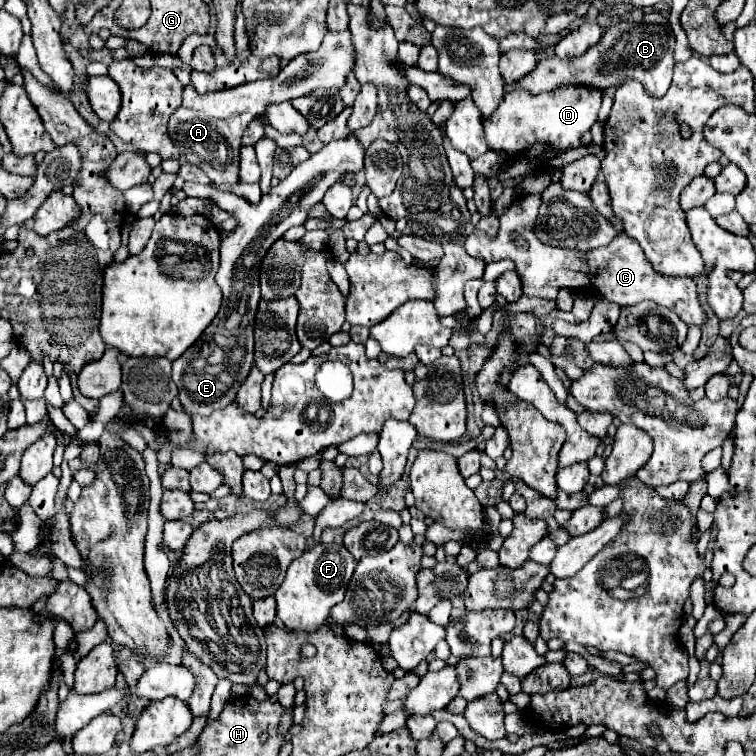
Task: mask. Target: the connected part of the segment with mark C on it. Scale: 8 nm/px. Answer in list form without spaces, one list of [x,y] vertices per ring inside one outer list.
[[[527,194],[527,196],[517,196],[515,202],[503,212],[501,216],[501,228],[497,232],[497,236],[489,236],[481,230],[475,230],[473,234],[467,236],[465,240],[465,250],[469,256],[473,258],[481,258],[485,264],[495,262],[495,260],[503,260],[509,258],[515,262],[515,268],[521,276],[523,282],[523,294],[525,296],[539,296],[539,298],[547,298],[547,300],[555,300],[559,290],[567,288],[575,294],[589,294],[593,298],[601,296],[609,302],[619,304],[621,308],[625,306],[633,306],[639,304],[643,300],[651,300],[655,304],[661,304],[669,310],[673,310],[685,324],[703,324],[705,322],[705,312],[701,308],[701,304],[697,302],[697,288],[693,278],[679,278],[679,276],[665,276],[661,272],[657,272],[649,260],[645,260],[645,254],[641,252],[641,246],[637,246],[631,238],[627,238],[624,232],[614,238],[609,246],[594,249],[588,252],[575,252],[575,250],[567,250],[567,248],[555,248],[555,246],[547,246],[543,244],[537,234],[535,234],[535,224],[537,224],[537,210],[541,208],[541,194]]]

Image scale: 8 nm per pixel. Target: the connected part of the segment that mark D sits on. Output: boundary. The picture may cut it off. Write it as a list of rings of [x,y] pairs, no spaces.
[[[565,84],[553,90],[551,94],[531,94],[529,90],[513,90],[507,92],[503,102],[499,104],[497,112],[485,122],[485,140],[491,150],[507,152],[511,156],[525,156],[535,158],[543,152],[543,148],[575,148],[581,146],[579,138],[597,122],[597,112],[601,108],[603,90],[591,88],[587,84]]]

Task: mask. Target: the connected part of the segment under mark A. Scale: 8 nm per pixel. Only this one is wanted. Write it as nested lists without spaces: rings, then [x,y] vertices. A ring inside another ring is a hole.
[[[349,30],[327,32],[317,52],[309,52],[309,54],[301,54],[293,58],[287,66],[281,68],[279,76],[275,76],[273,80],[257,80],[253,84],[241,84],[241,88],[231,88],[229,92],[209,92],[205,96],[197,94],[193,86],[185,86],[183,104],[169,118],[169,126],[167,126],[169,136],[181,148],[187,162],[199,166],[211,178],[213,184],[239,184],[239,148],[241,148],[241,138],[243,138],[247,124],[255,116],[265,114],[265,108],[269,104],[281,104],[297,96],[305,96],[317,88],[333,88],[333,86],[341,88],[341,84],[345,84],[345,76],[353,70],[353,60],[355,60],[355,54],[353,54],[353,44],[351,44],[351,32]]]

